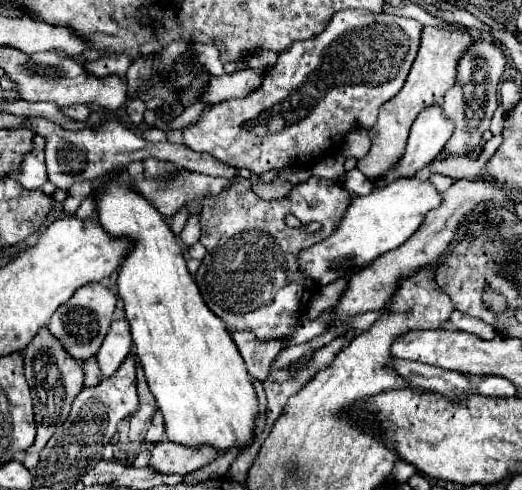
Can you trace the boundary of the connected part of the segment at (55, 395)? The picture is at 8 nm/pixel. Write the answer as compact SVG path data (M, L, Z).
M44 327L36 333L32 343L26 347L26 357L24 357L24 367L26 367L26 381L32 391L34 399L34 417L36 417L36 441L30 447L30 451L42 451L52 433L66 421L74 397L80 393L84 387L84 371L78 361L74 361L60 345L56 337L50 335L50 331Z

